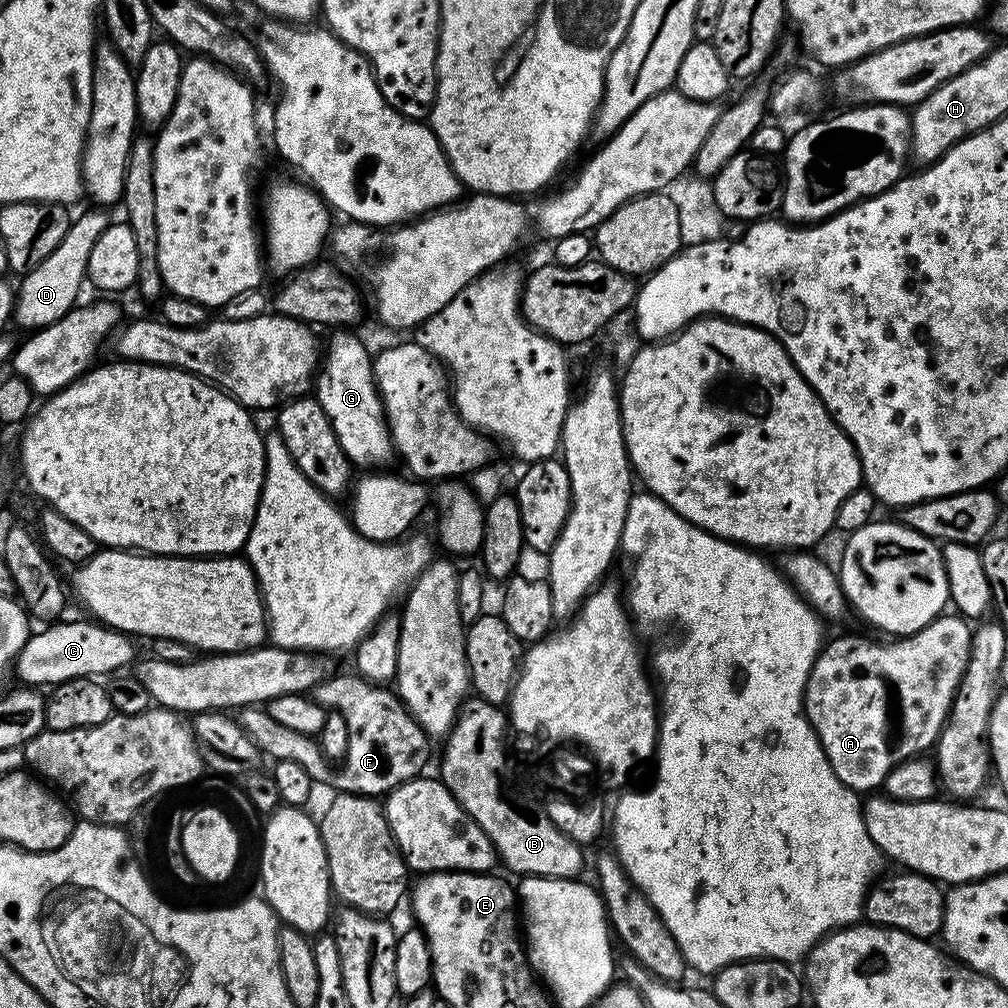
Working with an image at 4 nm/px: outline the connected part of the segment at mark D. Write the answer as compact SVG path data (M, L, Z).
M92 210L85 216L76 216L72 221L72 227L68 230L68 236L46 258L38 265L33 272L27 273L24 280L17 287L14 298L14 316L15 319L32 319L36 326L53 324L55 320L61 320L72 311L77 303L76 295L80 292L80 283L85 283L86 269L88 267L88 255L92 249L92 242L96 237L104 233L108 227L109 217L103 216L103 211Z

